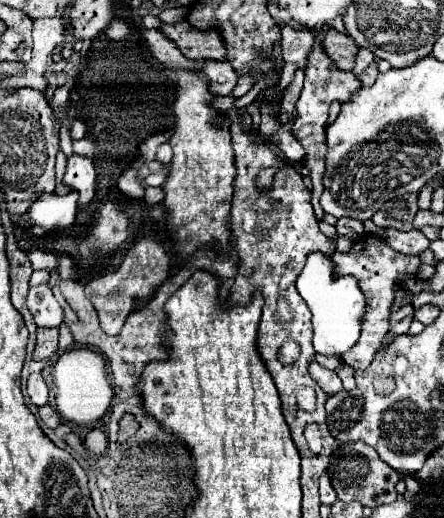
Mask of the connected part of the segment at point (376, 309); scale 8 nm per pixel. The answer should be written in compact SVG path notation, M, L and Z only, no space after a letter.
M363 235L363 239L355 241L349 253L335 253L331 255L331 261L335 263L335 275L351 275L359 279L359 287L363 287L363 295L367 299L367 315L363 315L361 337L349 351L341 355L341 361L351 365L353 369L365 369L371 365L377 347L389 331L389 311L395 299L395 289L403 281L403 273L417 273L421 259L417 255L403 255L391 249L387 241L377 235Z

